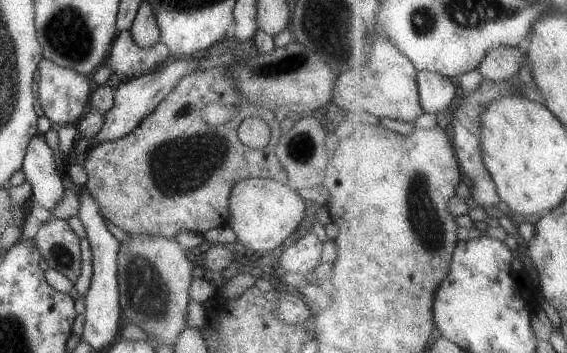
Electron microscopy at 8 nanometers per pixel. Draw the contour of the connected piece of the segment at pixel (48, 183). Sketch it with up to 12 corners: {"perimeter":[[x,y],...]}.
{"perimeter":[[42,133],[30,138],[20,170],[34,205],[51,212],[65,188]]}

